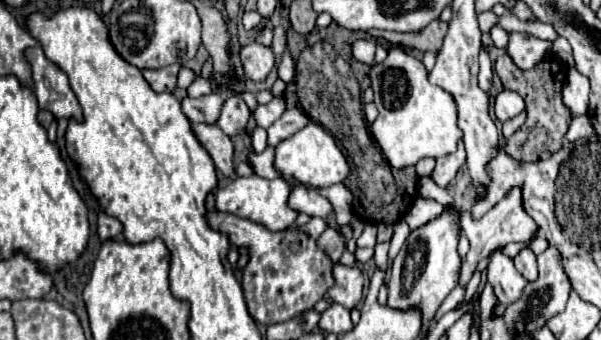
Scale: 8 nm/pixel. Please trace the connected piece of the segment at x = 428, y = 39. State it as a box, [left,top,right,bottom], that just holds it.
[369,20,449,54]

